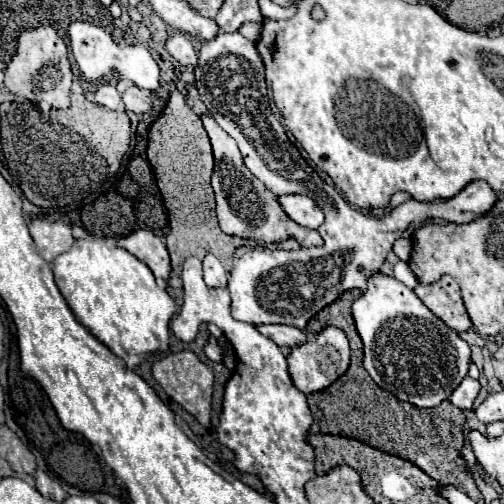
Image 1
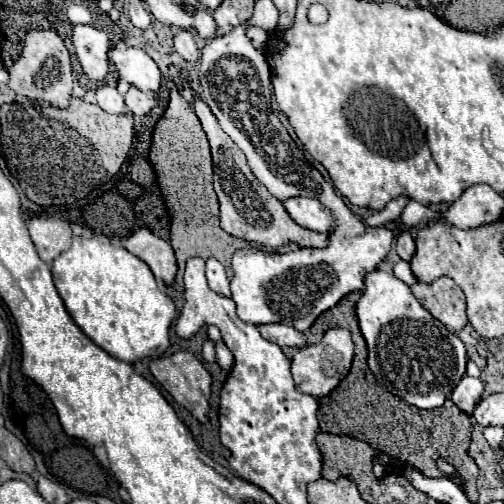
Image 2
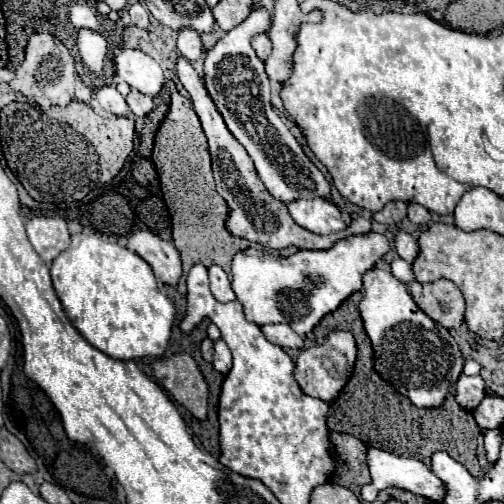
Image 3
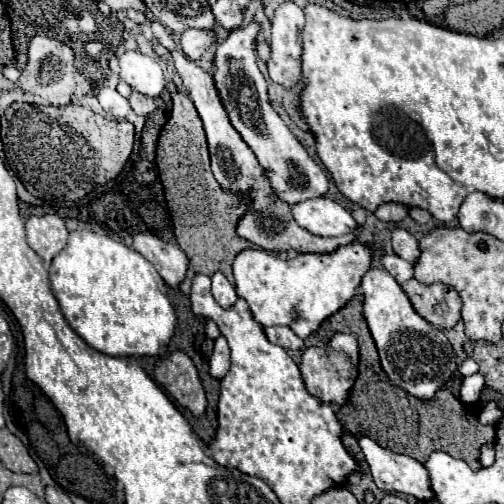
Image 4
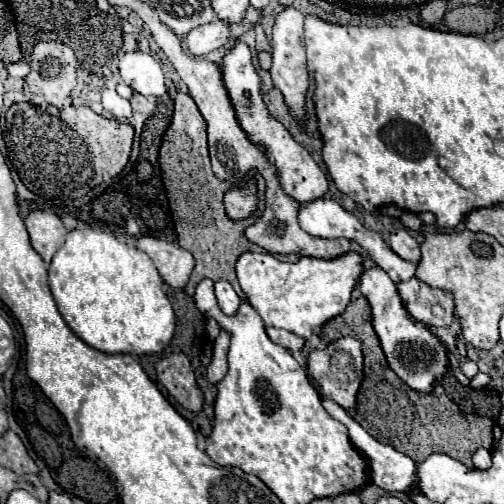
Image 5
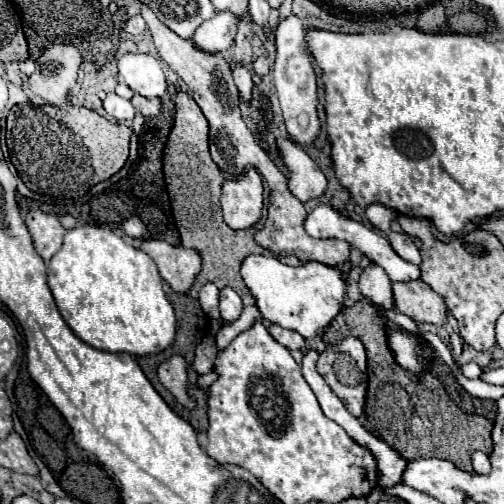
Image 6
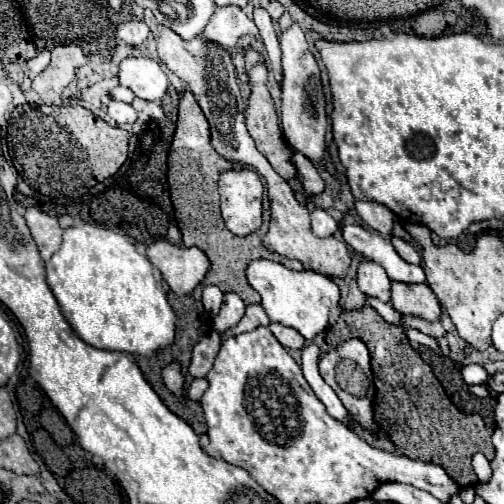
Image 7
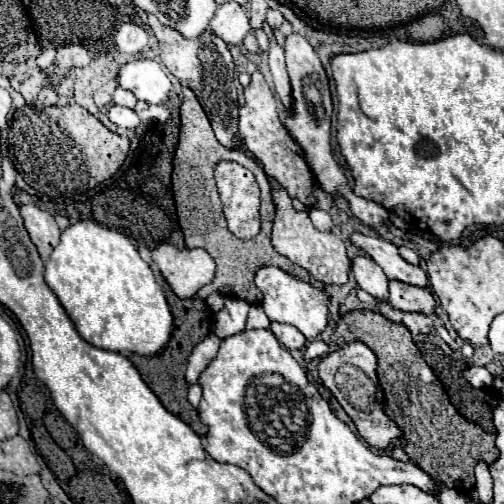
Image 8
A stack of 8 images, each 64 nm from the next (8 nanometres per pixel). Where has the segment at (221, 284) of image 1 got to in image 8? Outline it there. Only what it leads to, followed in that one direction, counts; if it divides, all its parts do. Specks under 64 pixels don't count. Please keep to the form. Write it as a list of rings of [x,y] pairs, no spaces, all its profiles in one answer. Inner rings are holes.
[[[226,296],[224,308],[214,314],[214,330],[212,332],[218,338],[228,338],[228,336],[244,332],[248,310],[250,310],[248,302],[234,298],[234,296]]]

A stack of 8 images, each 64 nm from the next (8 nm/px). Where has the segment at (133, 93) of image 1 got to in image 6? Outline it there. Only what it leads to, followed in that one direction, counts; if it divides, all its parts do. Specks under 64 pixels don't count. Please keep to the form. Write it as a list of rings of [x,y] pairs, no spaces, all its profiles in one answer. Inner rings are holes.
[[[134,94],[132,106],[136,108],[136,112],[140,112],[140,114],[144,114],[144,116],[158,116],[158,114],[160,114],[160,102],[158,102],[158,100],[142,98],[140,94]]]

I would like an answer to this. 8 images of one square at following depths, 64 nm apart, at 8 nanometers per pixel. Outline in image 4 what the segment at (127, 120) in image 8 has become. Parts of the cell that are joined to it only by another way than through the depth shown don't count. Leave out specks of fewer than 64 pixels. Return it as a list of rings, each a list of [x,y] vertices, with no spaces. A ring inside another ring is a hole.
[[[110,86],[100,88],[100,92],[98,92],[98,102],[100,102],[100,106],[104,108],[104,112],[110,114],[112,118],[126,118],[126,116],[132,112],[128,100],[122,98],[122,96],[116,92],[116,88],[110,88]]]

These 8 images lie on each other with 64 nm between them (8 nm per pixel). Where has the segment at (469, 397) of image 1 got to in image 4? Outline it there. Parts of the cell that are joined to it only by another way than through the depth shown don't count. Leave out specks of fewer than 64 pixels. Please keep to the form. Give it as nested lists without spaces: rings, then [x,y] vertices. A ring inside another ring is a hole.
[[[474,374],[474,376],[464,378],[464,380],[462,380],[462,388],[460,388],[462,402],[464,402],[464,404],[474,404],[474,402],[478,402],[482,388],[484,388],[484,376],[482,376],[482,374]]]

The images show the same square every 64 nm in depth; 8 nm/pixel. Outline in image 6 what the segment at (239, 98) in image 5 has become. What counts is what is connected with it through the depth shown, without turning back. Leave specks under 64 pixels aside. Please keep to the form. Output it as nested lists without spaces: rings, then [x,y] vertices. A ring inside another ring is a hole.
[[[234,66],[232,72],[234,72],[234,82],[240,90],[240,96],[244,100],[250,100],[252,98],[252,76],[250,76],[250,72],[242,66]],[[282,138],[276,144],[282,164],[286,166],[290,178],[288,188],[300,200],[308,202],[312,198],[320,198],[322,190],[326,190],[326,178],[322,170],[312,162],[312,158],[304,152],[304,148],[296,146],[292,140]]]

